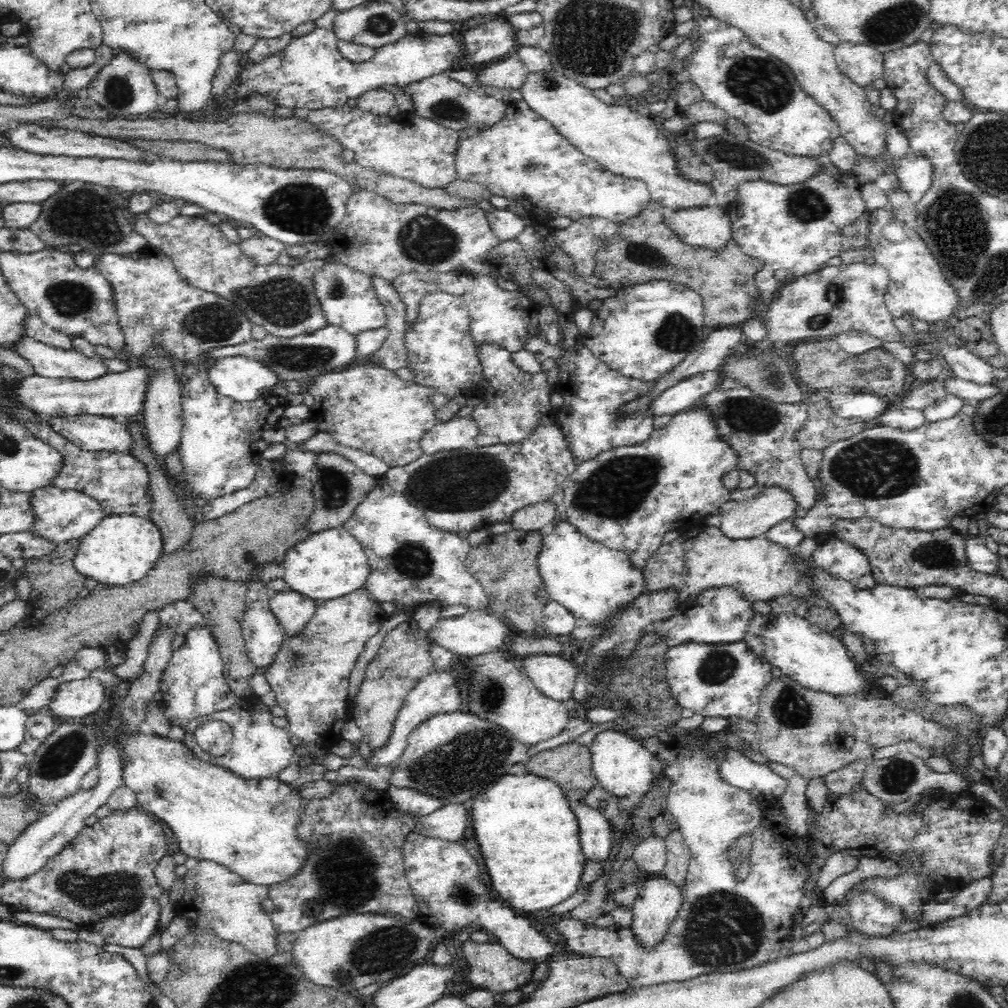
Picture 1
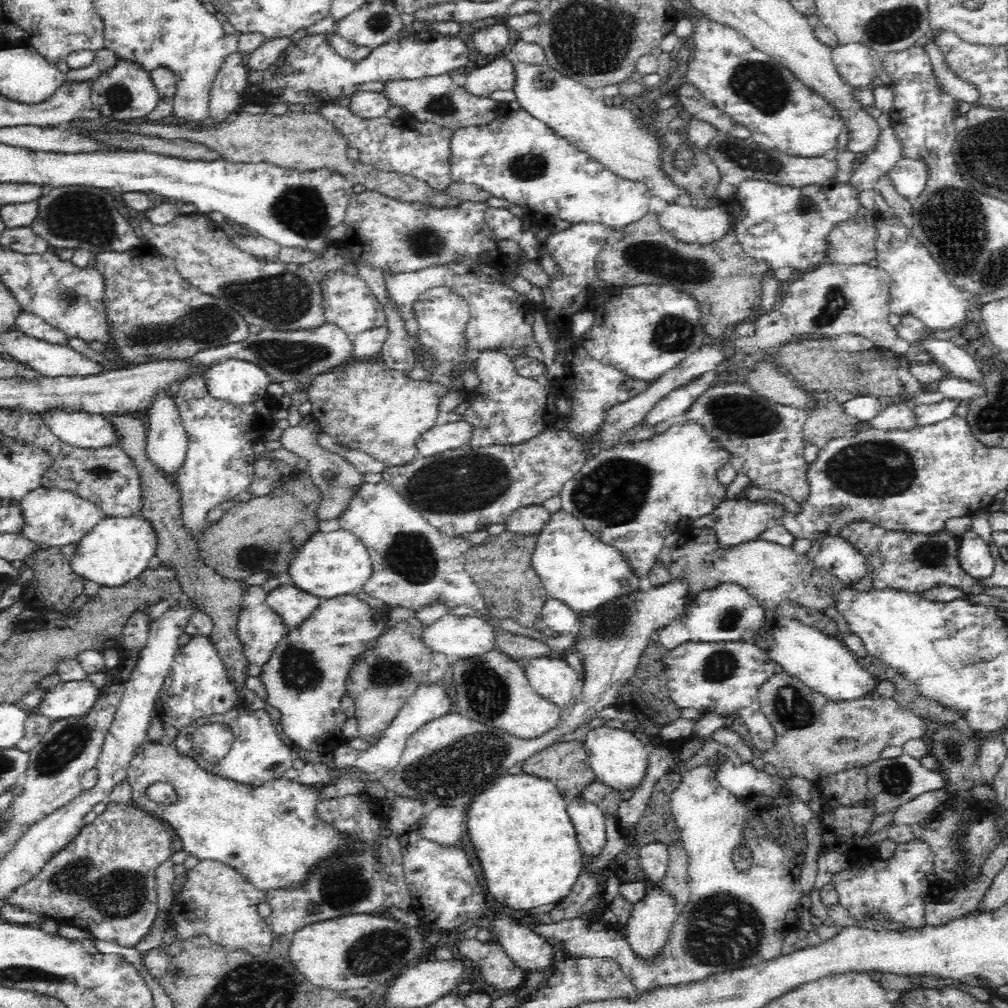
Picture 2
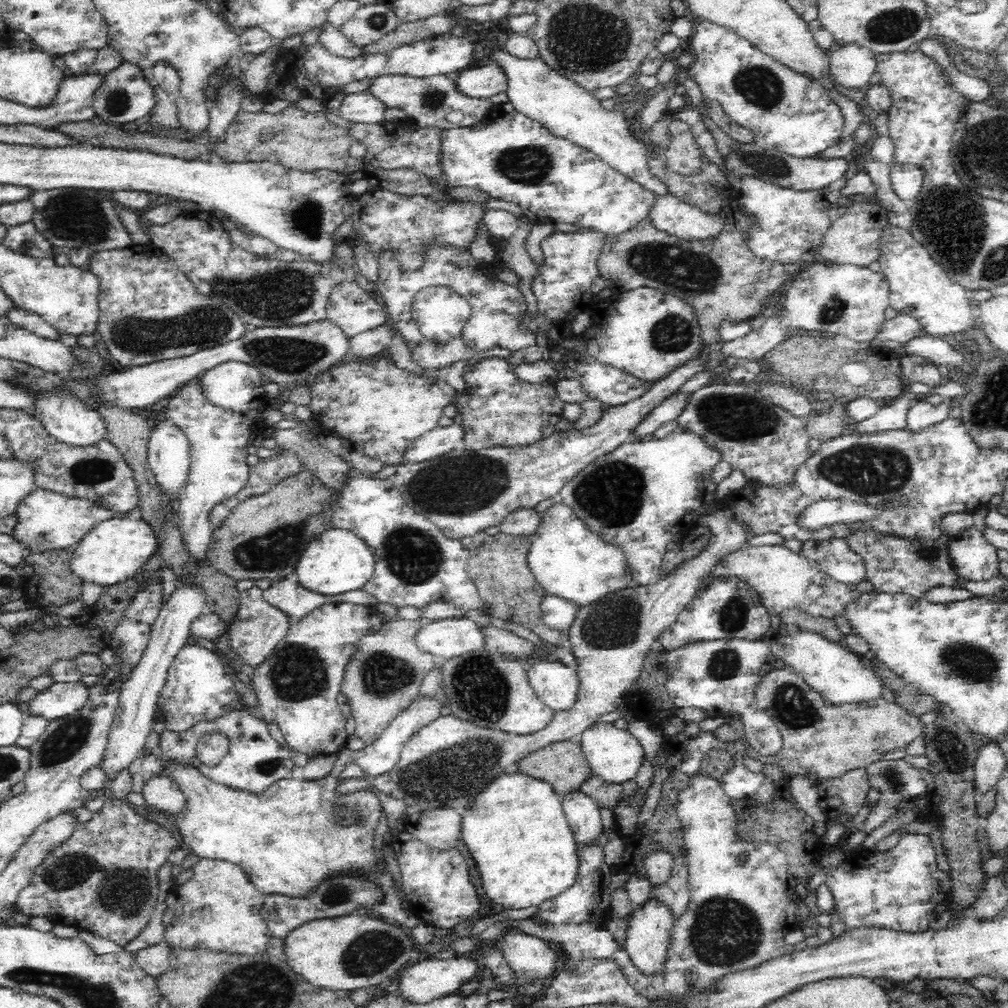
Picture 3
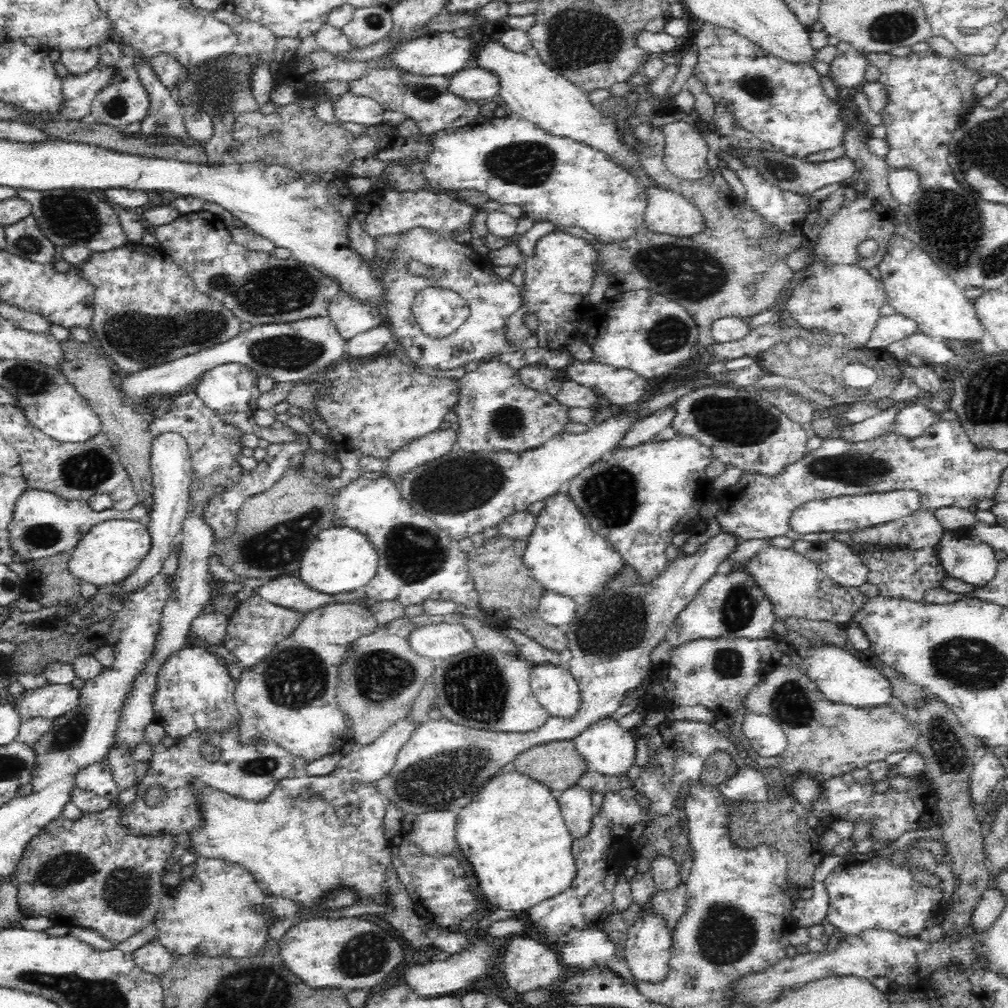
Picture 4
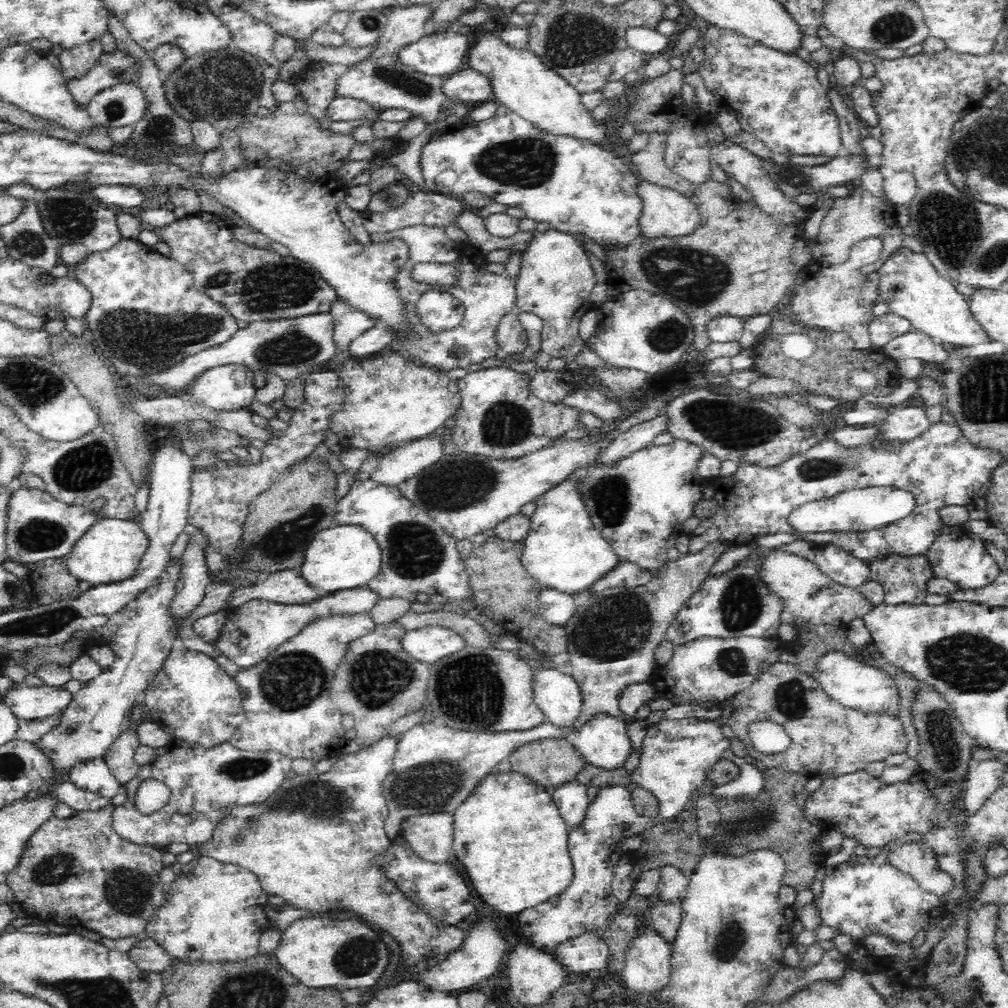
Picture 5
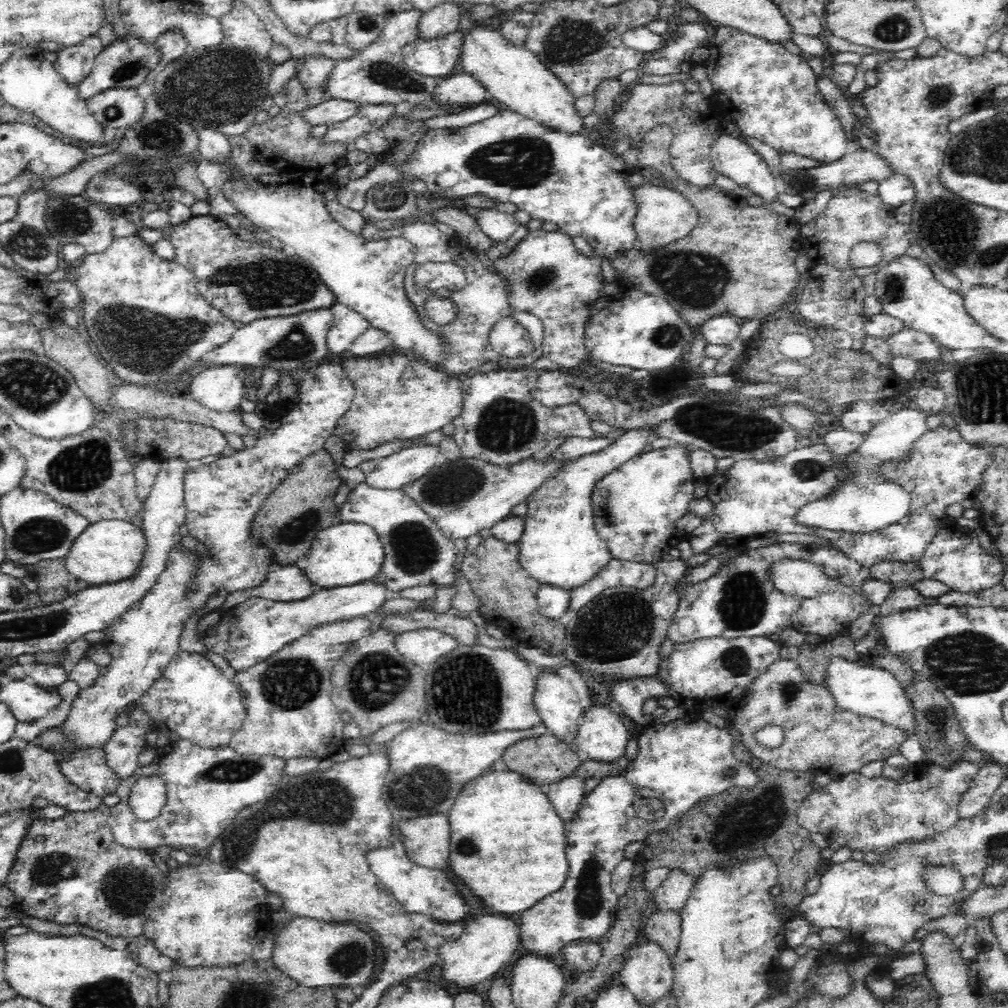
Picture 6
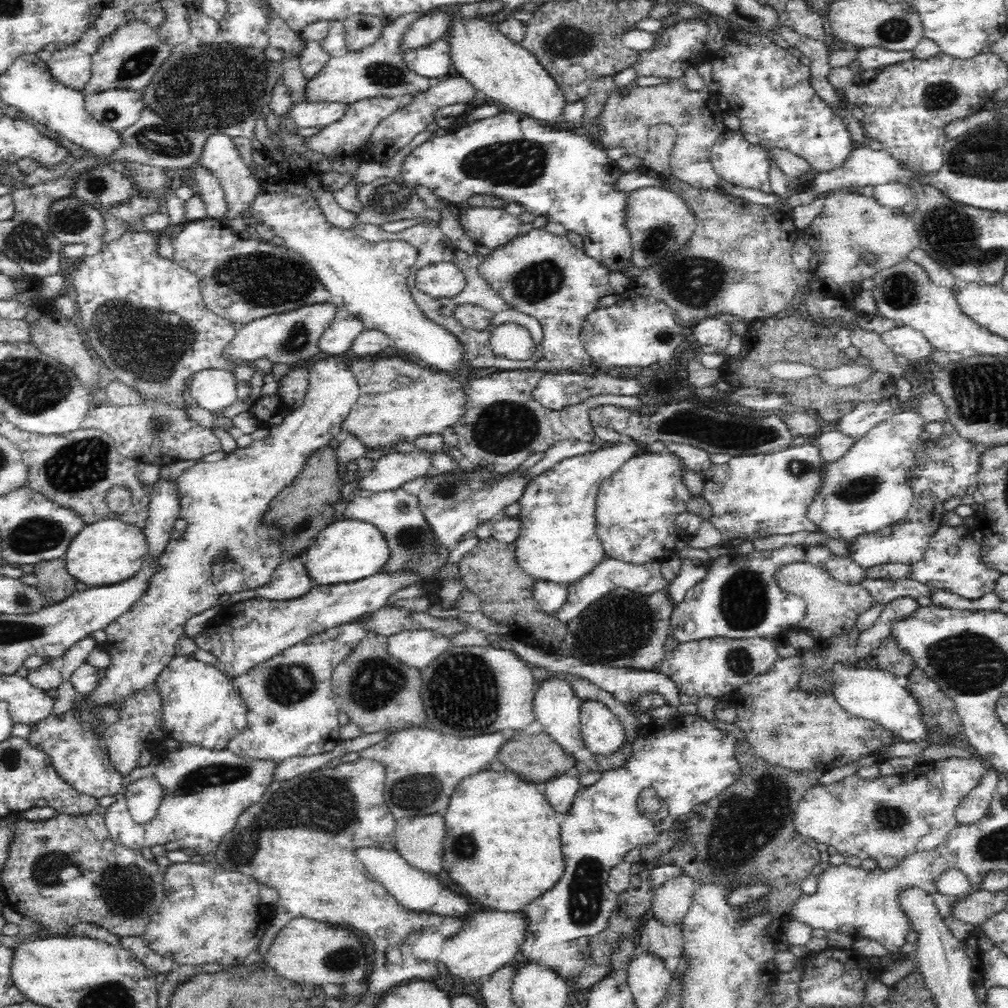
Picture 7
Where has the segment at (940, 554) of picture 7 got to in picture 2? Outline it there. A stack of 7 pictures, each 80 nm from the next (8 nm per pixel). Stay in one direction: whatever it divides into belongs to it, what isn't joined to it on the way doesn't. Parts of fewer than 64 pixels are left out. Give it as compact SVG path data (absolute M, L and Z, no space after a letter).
M972 528L966 534L960 535L959 538L958 559L960 559L960 565L971 576L987 580L996 567L996 559L990 553L990 546Z

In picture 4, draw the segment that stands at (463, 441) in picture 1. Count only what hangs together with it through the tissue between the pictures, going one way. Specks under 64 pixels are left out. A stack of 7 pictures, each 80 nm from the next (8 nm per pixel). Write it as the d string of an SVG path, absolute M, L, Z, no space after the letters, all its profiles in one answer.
M457 426L448 430L434 430L430 434L424 434L417 440L402 446L394 456L386 460L386 478L401 475L412 467L420 466L425 462L430 462L435 458L440 458L457 448Z

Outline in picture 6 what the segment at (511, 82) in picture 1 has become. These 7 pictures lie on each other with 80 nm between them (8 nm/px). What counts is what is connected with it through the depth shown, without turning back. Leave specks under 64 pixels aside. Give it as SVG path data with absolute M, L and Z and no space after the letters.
M464 70L441 78L436 87L435 96L440 104L473 106L486 102L489 95L480 79Z

